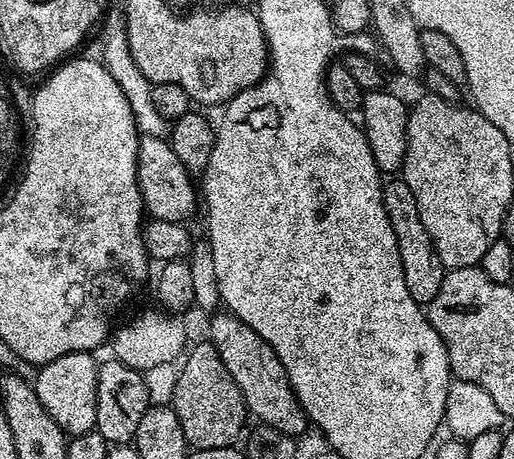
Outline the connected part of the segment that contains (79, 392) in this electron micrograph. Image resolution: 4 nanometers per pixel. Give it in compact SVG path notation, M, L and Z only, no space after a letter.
M75 352L62 358L54 358L54 362L43 365L35 373L34 387L38 394L38 402L46 406L46 414L58 422L58 426L68 436L77 436L93 431L98 414L98 360L90 352Z

